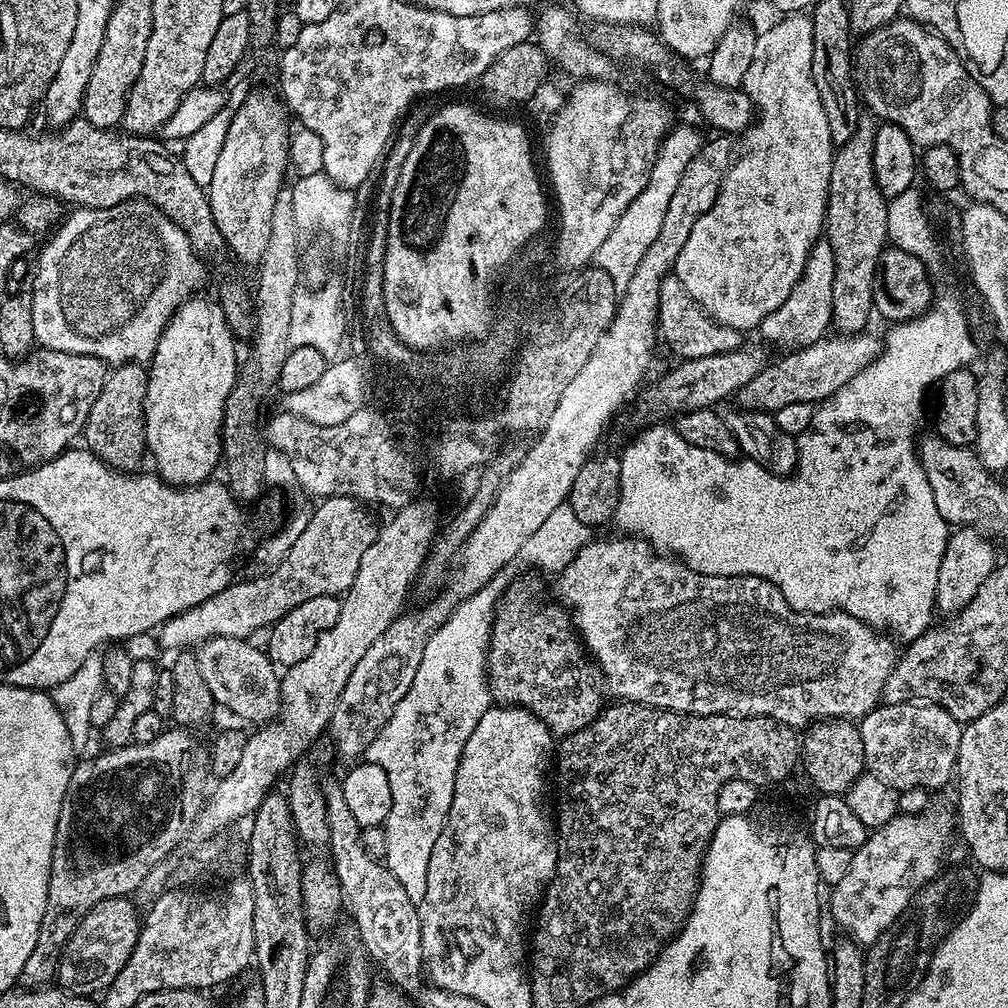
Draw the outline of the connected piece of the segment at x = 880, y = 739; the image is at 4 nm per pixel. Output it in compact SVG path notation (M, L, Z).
M931 702L881 703L858 725L864 744L865 767L893 788L924 788L934 792L951 781L963 725L944 707Z

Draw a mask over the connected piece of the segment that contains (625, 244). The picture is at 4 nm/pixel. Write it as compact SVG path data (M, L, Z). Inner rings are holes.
M673 127L665 136L660 148L656 151L656 161L652 164L652 169L648 172L648 181L646 186L630 206L618 218L618 226L614 226L613 237L620 236L620 248L624 252L633 252L639 254L650 250L654 238L658 238L658 230L662 230L662 221L666 219L666 206L670 206L670 198L674 195L674 189L677 188L686 166L690 166L690 158L698 154L702 143L702 135L696 128Z

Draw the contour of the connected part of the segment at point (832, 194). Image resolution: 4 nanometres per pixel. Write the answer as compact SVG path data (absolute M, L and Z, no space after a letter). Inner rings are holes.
M861 115L850 142L835 149L830 166L830 186L828 187L828 205L824 215L826 239L830 250L834 250L834 302L832 303L832 328L839 335L854 336L865 331L868 319L874 316L872 292L876 289L876 268L880 265L880 256L884 253L888 239L888 200L878 190L874 182L874 134L878 127L871 115Z

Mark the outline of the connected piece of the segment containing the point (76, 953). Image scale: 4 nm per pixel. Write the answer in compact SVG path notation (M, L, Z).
M126 896L103 900L88 911L82 922L78 922L78 930L74 930L74 934L60 951L59 987L74 995L95 997L103 993L110 986L110 982L114 982L114 978L118 978L118 970L126 966L138 942L142 923L141 913L136 913L132 902Z

